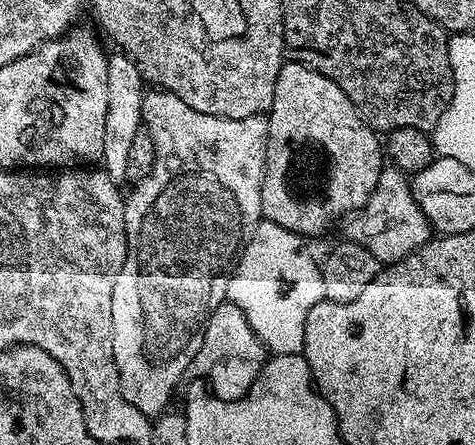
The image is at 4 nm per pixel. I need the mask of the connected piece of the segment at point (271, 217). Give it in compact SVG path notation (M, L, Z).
M294 61L284 62L282 69L277 73L277 85L273 89L273 105L267 119L267 168L263 174L263 184L261 185L261 209L263 210L263 219L269 223L281 225L281 229L289 229L293 233L304 237L311 235L323 235L335 222L346 220L364 207L369 201L369 197L377 189L377 181L381 177L385 166L385 151L381 146L380 136L371 130L371 126L359 116L357 109L341 93L341 89L329 77L317 73L311 67L306 67L303 63Z

